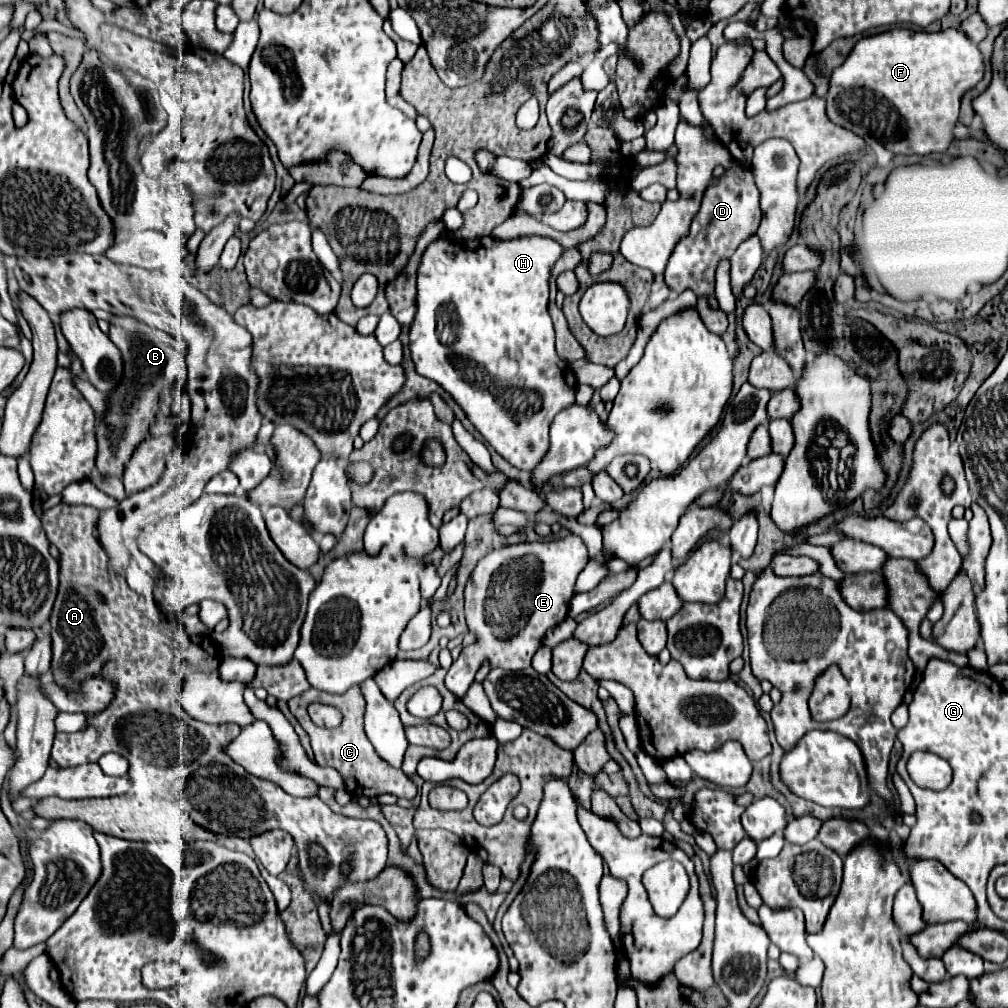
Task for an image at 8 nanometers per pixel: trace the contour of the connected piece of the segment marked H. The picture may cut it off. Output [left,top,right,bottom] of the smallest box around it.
[408,235,576,471]

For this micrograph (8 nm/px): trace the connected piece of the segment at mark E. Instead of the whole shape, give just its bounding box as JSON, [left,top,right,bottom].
[446,535,588,697]

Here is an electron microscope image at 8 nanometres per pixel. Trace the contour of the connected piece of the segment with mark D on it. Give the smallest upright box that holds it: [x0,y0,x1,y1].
[664,161,760,309]

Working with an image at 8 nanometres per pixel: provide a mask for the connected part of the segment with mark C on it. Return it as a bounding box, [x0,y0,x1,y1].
[288,687,417,799]

